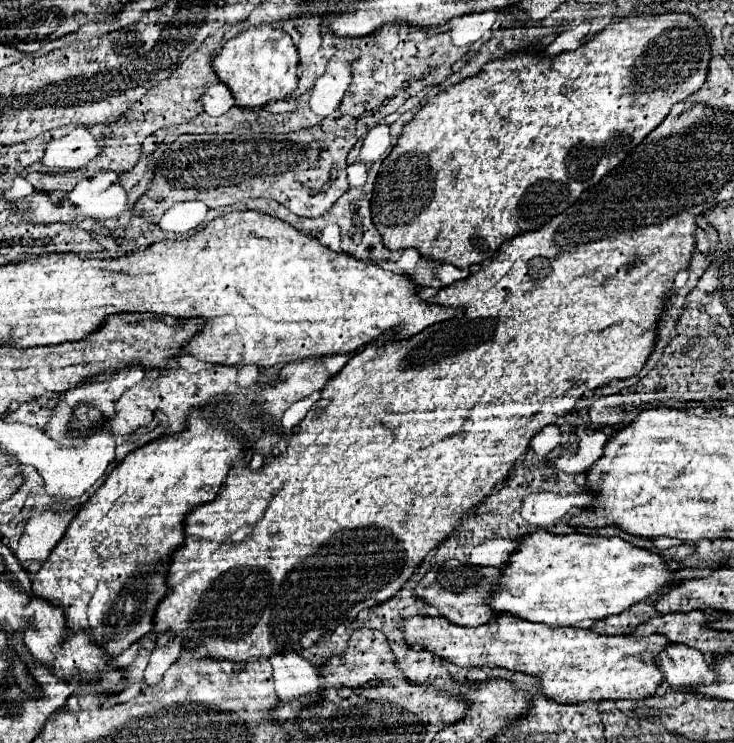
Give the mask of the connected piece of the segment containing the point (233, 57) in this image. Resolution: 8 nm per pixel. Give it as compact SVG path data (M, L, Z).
M251 25L243 29L213 59L213 71L231 89L237 105L251 109L289 97L297 87L297 65L297 47L279 25Z

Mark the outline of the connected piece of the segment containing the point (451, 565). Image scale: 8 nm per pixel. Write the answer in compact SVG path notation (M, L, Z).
M449 559L445 563L433 565L425 573L425 577L417 583L417 587L413 589L413 595L417 599L425 601L427 605L435 607L439 611L439 615L449 619L451 623L473 627L473 625L481 625L481 623L489 621L489 617L495 617L495 613L489 609L489 605L485 605L485 597L489 597L497 577L499 577L497 567L471 567L471 565L459 563L455 559Z

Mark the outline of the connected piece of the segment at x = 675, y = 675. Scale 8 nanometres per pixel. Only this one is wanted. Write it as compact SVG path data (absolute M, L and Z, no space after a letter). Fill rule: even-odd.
M669 643L659 655L657 655L657 667L661 669L665 681L673 689L687 691L691 687L707 685L713 679L713 671L709 669L709 663L705 661L703 653L687 647L687 645L675 645Z

